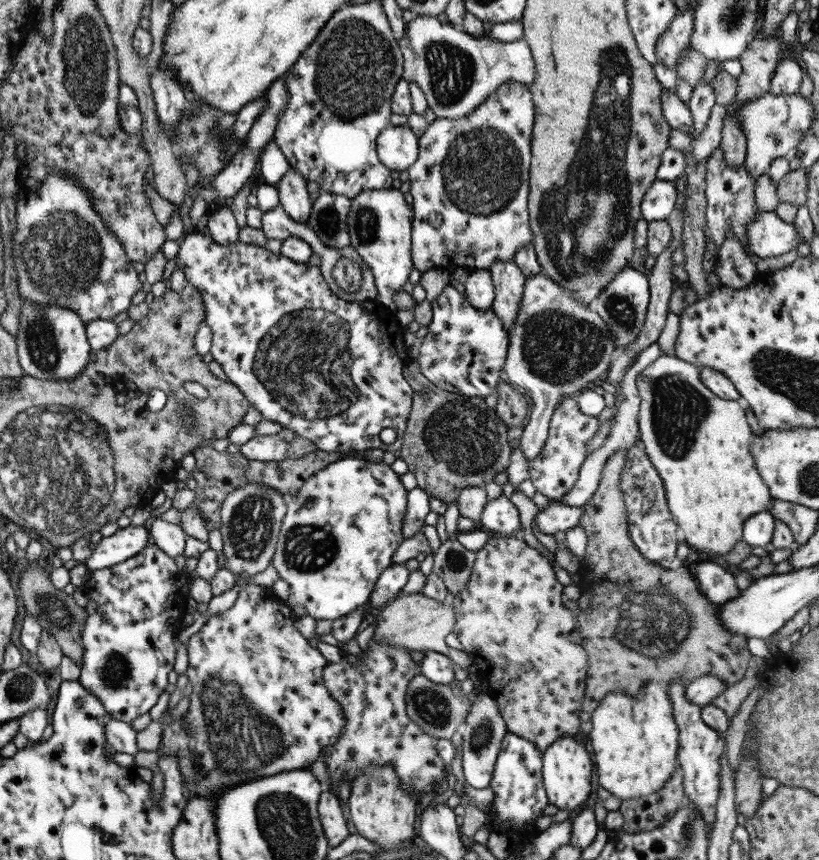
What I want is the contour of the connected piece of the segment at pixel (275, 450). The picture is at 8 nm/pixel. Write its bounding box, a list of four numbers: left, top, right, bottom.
[239,434,290,461]

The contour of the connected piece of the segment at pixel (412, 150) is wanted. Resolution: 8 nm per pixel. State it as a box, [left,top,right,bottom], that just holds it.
[376,124,419,171]

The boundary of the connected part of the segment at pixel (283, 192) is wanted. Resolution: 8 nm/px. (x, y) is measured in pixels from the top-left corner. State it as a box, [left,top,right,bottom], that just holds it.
[277,170,312,224]

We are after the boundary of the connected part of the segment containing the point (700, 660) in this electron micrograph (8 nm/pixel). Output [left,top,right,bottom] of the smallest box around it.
[578,449,752,736]

